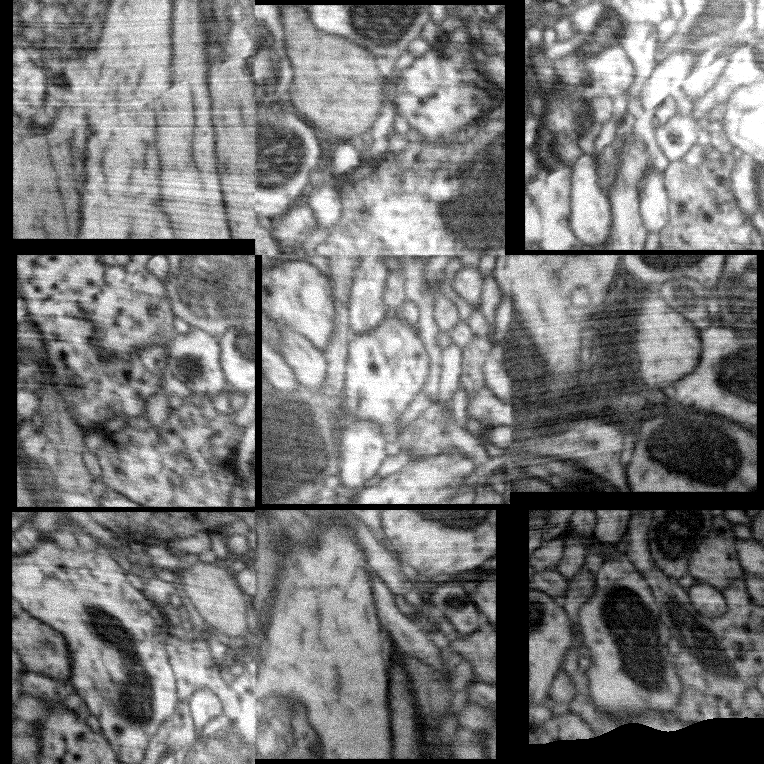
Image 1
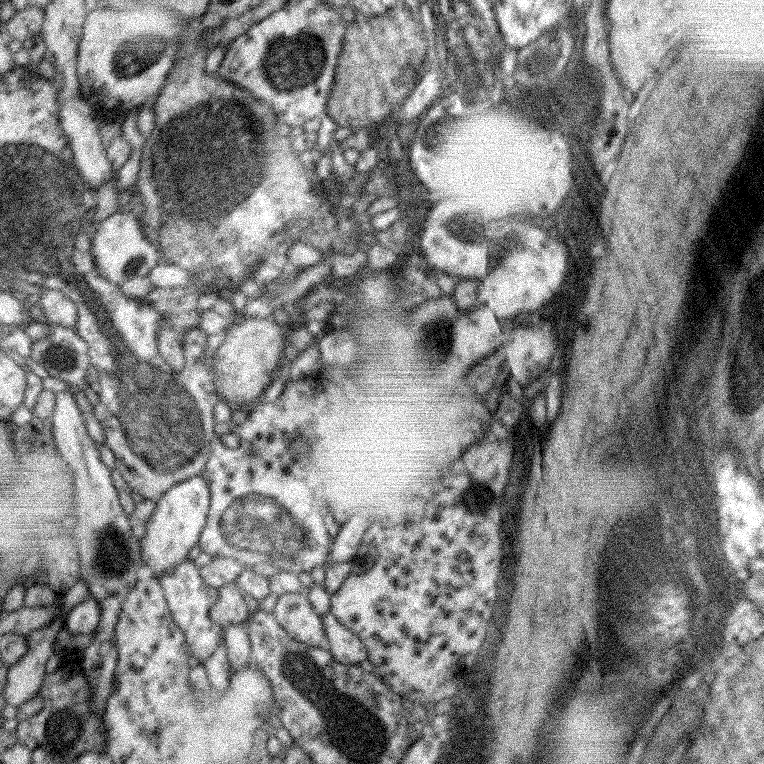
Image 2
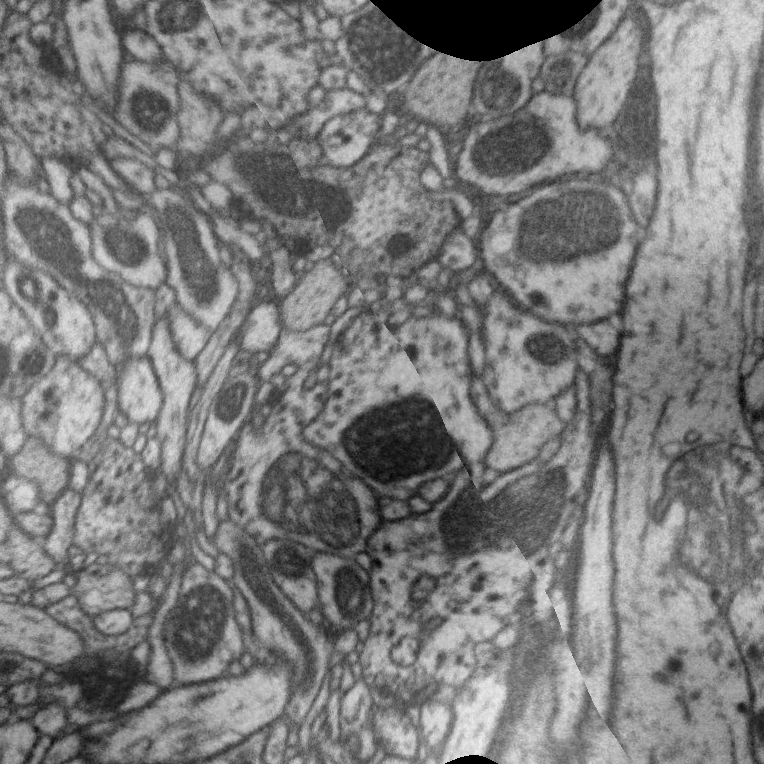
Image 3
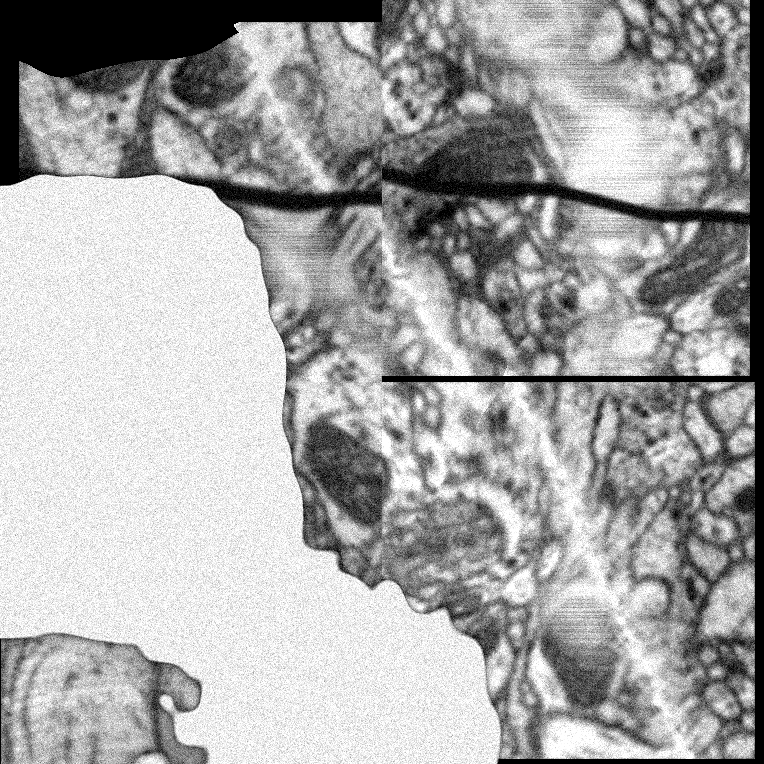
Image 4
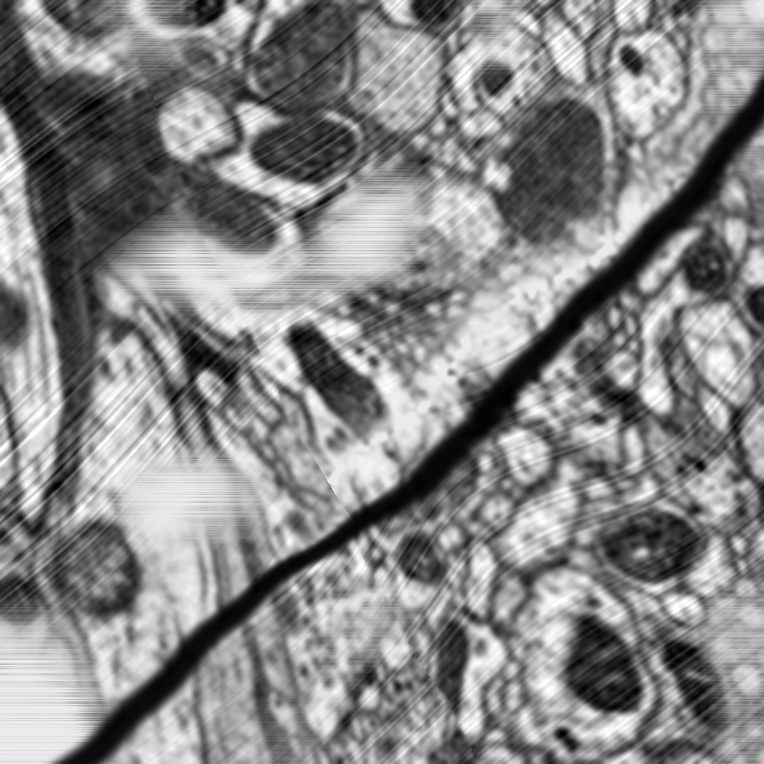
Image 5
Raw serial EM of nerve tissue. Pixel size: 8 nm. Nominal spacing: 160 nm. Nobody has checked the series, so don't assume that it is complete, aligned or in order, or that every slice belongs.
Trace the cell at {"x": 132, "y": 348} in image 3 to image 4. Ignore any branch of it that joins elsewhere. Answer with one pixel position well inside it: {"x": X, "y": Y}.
{"x": 721, "y": 242}

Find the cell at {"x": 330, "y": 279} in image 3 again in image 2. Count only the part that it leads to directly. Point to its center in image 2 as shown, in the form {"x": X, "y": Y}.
{"x": 243, "y": 363}

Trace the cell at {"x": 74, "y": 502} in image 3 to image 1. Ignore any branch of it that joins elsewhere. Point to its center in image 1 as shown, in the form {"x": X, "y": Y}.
{"x": 744, "y": 181}

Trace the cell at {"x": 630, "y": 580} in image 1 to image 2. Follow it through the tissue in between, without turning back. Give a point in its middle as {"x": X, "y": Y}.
{"x": 155, "y": 739}

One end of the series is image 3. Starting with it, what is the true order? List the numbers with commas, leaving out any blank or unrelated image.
3, 4, 1, 5, 2

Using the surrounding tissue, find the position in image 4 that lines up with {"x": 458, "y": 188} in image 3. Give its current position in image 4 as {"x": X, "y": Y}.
{"x": 330, "y": 217}

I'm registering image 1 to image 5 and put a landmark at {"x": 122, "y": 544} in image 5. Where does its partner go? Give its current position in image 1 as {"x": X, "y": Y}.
{"x": 307, "y": 732}

